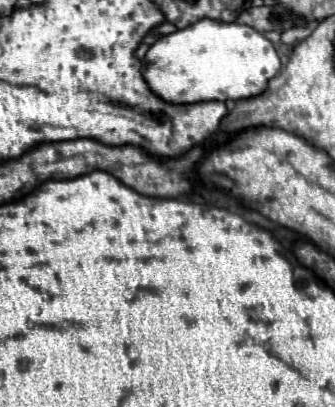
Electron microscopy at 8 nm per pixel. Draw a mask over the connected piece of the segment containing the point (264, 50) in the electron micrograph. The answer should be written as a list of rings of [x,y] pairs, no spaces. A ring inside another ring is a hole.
[[[205,18],[157,40],[145,56],[143,76],[151,90],[165,102],[191,104],[259,96],[267,90],[267,82],[279,68],[281,60],[275,46],[261,32],[237,22],[223,24]]]

